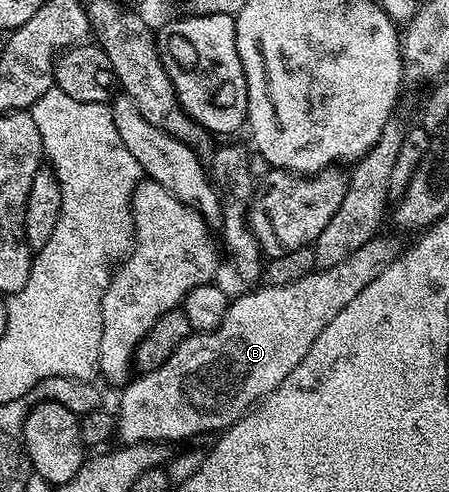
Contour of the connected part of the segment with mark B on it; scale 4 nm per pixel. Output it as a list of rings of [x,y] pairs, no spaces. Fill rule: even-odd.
[[[378,235],[363,243],[359,251],[351,251],[343,263],[335,263],[335,267],[315,268],[305,278],[286,286],[266,284],[265,289],[257,289],[254,293],[245,293],[242,297],[234,296],[229,303],[227,315],[223,315],[223,323],[214,333],[193,333],[175,347],[175,351],[155,371],[134,376],[120,390],[121,406],[115,409],[115,437],[121,445],[137,445],[141,441],[185,441],[196,433],[213,433],[224,431],[240,421],[269,393],[274,393],[299,367],[299,359],[311,351],[311,343],[319,339],[319,331],[367,287],[367,283],[375,283],[375,279],[383,270],[403,252],[393,237]]]

